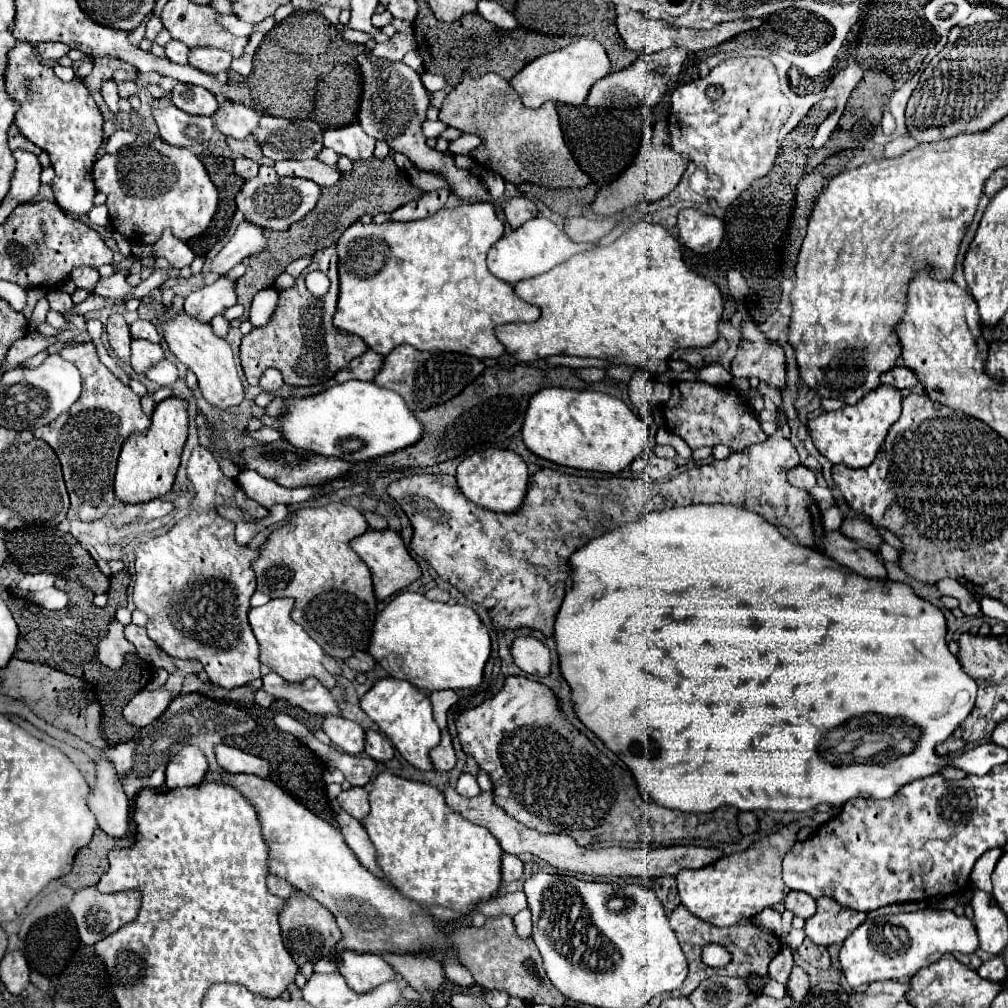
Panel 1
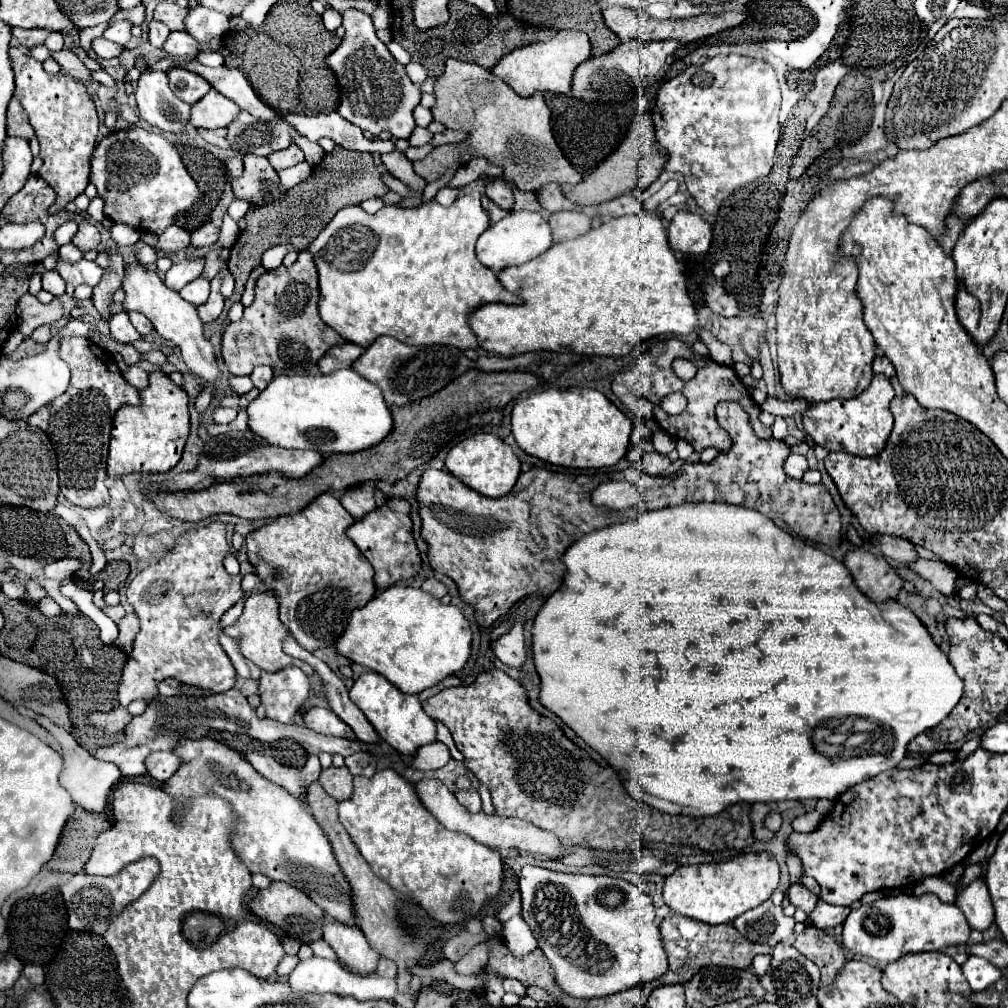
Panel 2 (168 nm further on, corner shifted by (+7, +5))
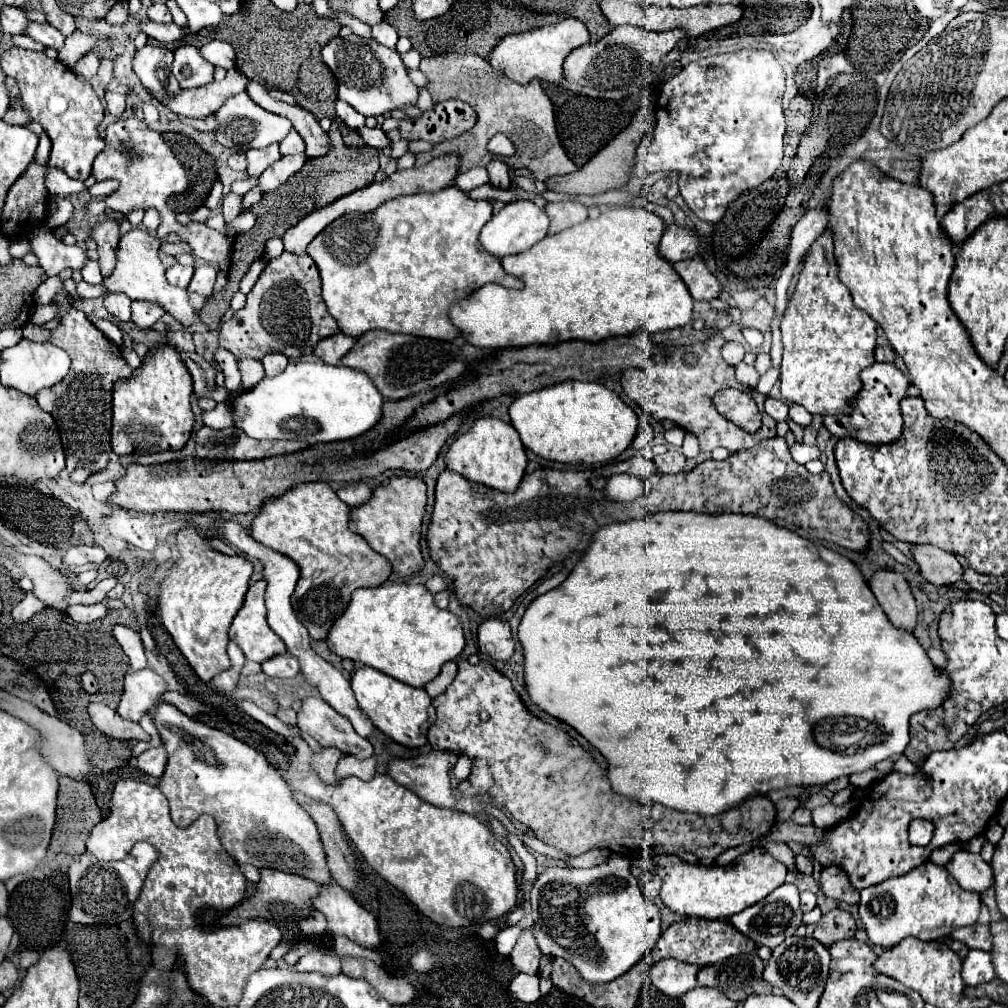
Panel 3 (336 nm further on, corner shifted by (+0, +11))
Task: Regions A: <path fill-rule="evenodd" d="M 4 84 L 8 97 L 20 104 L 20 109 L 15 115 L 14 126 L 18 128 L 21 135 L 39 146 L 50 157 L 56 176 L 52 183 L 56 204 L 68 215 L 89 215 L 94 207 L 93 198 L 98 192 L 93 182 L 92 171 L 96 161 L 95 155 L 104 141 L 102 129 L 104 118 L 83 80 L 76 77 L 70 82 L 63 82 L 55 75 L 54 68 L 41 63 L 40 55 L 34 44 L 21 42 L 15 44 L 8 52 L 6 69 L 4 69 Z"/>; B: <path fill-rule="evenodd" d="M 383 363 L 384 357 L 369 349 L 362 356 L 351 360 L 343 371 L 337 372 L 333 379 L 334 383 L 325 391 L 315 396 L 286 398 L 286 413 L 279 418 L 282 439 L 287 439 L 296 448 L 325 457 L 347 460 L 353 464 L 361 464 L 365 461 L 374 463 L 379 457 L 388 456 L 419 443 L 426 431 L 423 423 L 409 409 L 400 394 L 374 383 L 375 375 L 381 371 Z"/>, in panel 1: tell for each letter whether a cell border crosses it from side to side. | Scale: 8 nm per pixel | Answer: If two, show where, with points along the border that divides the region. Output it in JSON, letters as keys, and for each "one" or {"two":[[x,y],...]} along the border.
{"A":"one","B":{"two":[[373,381],[348,379],[346,381],[334,382]]}}

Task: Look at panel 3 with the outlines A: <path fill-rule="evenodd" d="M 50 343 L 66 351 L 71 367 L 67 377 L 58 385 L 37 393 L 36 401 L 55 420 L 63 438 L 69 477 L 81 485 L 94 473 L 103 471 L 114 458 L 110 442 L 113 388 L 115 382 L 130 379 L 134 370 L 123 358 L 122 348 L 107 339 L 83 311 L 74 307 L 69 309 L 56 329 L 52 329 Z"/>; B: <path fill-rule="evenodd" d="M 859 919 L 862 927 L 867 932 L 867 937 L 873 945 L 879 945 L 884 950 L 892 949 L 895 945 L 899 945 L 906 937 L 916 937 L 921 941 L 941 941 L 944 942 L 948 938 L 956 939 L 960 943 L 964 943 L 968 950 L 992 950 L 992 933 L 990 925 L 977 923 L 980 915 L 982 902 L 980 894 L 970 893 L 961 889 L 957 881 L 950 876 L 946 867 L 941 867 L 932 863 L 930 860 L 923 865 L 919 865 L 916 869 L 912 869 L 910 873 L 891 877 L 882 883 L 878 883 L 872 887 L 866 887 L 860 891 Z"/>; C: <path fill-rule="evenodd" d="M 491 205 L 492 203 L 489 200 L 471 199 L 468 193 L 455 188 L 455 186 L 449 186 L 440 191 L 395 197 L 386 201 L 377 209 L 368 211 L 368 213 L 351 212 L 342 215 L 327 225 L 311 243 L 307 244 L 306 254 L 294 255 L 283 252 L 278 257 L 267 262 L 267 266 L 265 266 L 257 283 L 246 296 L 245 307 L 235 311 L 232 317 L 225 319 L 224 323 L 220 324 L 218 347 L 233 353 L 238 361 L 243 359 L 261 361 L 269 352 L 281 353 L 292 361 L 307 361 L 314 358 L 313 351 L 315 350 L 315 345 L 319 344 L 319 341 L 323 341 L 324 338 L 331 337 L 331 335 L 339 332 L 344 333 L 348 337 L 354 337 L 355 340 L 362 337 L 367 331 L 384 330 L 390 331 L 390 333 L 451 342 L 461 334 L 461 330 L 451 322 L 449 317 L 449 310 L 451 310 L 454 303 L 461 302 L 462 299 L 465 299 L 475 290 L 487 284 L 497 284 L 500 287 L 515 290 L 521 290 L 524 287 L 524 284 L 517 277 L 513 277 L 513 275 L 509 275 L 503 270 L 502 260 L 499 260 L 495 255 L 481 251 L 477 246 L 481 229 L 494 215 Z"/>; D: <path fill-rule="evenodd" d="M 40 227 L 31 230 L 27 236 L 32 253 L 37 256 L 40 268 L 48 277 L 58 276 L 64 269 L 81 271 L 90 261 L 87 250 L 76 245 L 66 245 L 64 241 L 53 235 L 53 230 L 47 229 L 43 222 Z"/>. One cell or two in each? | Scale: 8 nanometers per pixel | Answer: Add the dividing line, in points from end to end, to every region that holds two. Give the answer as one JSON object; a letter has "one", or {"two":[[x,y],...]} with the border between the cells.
{"A":"one","B":{"two":[[977,923],[956,928],[949,935],[950,937]]},"C":{"two":[[306,254],[311,257],[318,268],[322,300],[327,312],[337,323],[340,331]]},"D":"one"}

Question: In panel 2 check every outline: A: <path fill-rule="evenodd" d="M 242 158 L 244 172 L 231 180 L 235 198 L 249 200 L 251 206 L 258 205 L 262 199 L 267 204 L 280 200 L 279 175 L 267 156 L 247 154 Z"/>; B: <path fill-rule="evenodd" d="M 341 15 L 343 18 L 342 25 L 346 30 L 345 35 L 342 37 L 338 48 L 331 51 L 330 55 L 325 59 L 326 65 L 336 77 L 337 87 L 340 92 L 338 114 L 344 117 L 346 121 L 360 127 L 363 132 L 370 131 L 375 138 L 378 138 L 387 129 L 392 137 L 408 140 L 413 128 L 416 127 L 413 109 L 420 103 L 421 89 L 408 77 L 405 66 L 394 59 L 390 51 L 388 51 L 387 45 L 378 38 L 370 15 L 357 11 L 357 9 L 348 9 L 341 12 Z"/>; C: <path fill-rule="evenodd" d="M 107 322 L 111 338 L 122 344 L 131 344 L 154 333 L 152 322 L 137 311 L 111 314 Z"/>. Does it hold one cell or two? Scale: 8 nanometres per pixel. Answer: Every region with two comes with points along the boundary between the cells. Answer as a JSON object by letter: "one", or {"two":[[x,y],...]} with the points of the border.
{"A":"one","B":"one","C":{"two":[[128,312],[127,315],[132,326],[141,337]]}}

